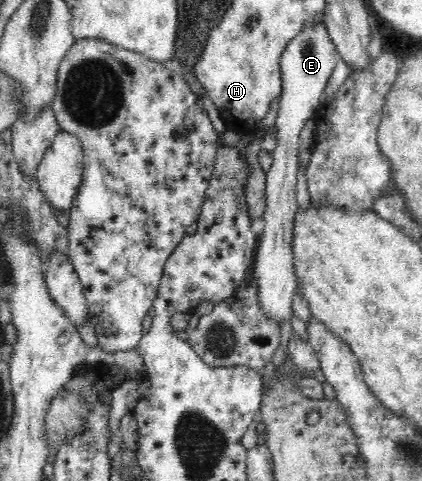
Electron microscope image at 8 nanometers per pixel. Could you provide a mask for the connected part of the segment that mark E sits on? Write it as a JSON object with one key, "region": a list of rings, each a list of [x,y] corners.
{"region":[[[320,22],[312,28],[304,28],[293,39],[281,57],[283,88],[280,92],[279,110],[276,118],[277,146],[274,149],[269,168],[266,170],[266,208],[262,220],[265,223],[262,235],[258,237],[254,262],[254,278],[258,280],[258,295],[264,311],[278,322],[290,322],[292,318],[292,296],[299,286],[294,265],[294,231],[298,180],[299,134],[308,118],[312,118],[323,101],[322,94],[333,74],[338,58],[336,48],[325,25]]]}

